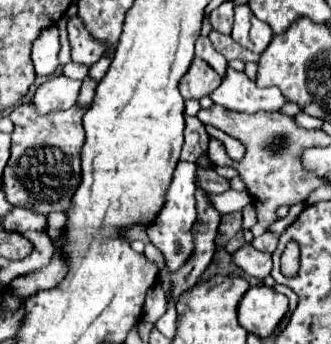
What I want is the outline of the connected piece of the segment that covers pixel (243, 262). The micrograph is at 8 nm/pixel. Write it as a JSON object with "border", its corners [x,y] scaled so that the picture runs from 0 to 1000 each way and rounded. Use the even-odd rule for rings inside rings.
{"border":[[[758,709],[728,715],[710,738],[698,738],[698,750],[746,802],[789,814],[819,791],[819,744],[770,727]]]}

